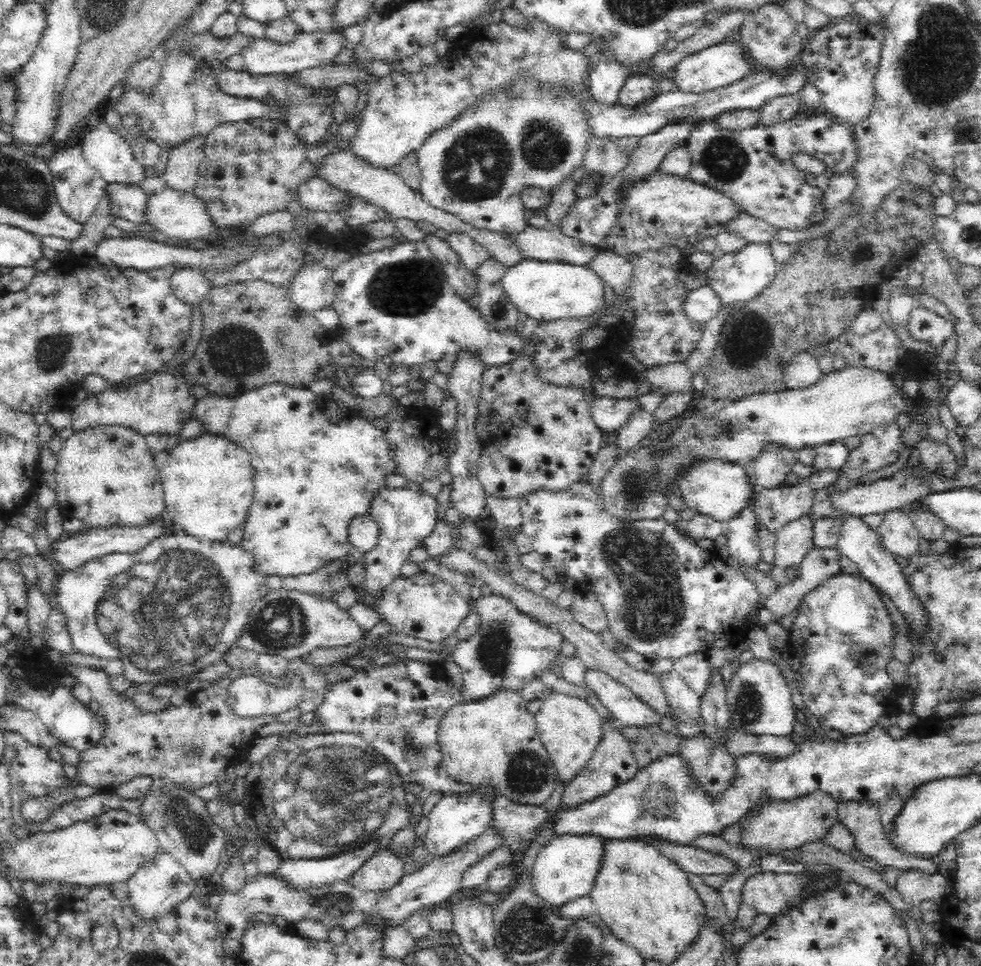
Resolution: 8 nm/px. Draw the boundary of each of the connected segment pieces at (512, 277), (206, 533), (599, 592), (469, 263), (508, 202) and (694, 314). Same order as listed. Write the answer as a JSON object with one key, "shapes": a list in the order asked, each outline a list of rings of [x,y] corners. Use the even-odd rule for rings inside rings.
{"shapes":[[[[524,259],[508,267],[499,285],[520,316],[538,323],[589,317],[604,302],[605,282],[588,266]]],[[[206,432],[202,436],[179,442],[169,454],[166,466],[159,471],[163,485],[165,513],[178,531],[189,536],[208,538],[212,542],[227,540],[228,536],[247,520],[248,508],[254,503],[254,470],[251,457],[242,445],[222,435]]],[[[583,475],[578,482],[571,483],[566,490],[536,490],[530,494],[523,495],[519,500],[521,507],[522,522],[521,526],[523,534],[531,539],[534,552],[542,556],[544,566],[552,566],[556,568],[558,576],[571,576],[576,582],[586,582],[586,588],[592,592],[601,603],[606,617],[608,617],[608,629],[626,645],[626,648],[633,650],[638,654],[647,656],[650,660],[660,660],[660,658],[668,658],[668,660],[678,660],[689,654],[703,652],[708,656],[712,650],[720,650],[720,648],[736,648],[738,644],[745,644],[746,634],[750,630],[752,623],[752,614],[756,614],[756,610],[762,608],[761,594],[757,591],[757,587],[746,576],[741,574],[738,569],[726,565],[714,551],[704,550],[700,548],[698,542],[686,532],[683,532],[679,525],[672,525],[665,522],[664,518],[655,520],[644,520],[637,522],[621,522],[612,519],[610,515],[606,515],[603,510],[598,507],[598,496],[595,494],[595,488],[591,484],[588,475]]],[[[448,231],[446,242],[456,251],[463,264],[474,271],[474,274],[476,269],[490,258],[486,248],[464,231]]],[[[524,73],[514,74],[506,86],[499,91],[490,89],[468,105],[454,122],[430,134],[415,151],[421,170],[422,199],[474,228],[508,235],[524,230],[529,224],[521,194],[529,188],[550,192],[583,166],[586,146],[595,138],[585,106],[586,101],[565,82],[550,83]]],[[[709,284],[691,290],[685,300],[686,315],[702,324],[714,318],[721,306],[718,293]]]]}

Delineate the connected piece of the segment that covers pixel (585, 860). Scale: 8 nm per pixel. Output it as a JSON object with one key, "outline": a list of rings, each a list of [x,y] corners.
{"outline":[[[566,836],[551,838],[541,848],[531,872],[531,884],[540,898],[548,905],[564,906],[576,898],[588,896],[592,890],[603,856],[602,838],[590,836]]]}

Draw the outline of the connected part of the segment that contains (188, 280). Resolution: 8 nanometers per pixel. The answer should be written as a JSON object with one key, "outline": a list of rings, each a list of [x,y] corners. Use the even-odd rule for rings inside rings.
{"outline":[[[183,267],[172,272],[169,285],[173,294],[189,305],[200,304],[212,288],[206,275]]]}

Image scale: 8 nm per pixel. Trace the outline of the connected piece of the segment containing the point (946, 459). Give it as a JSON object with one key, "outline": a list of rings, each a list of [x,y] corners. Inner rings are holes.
{"outline":[[[924,437],[917,442],[914,448],[918,449],[920,467],[924,473],[932,474],[936,470],[936,466],[941,466],[945,470],[943,478],[955,478],[958,468],[956,456],[946,443],[936,442],[932,438]]]}

